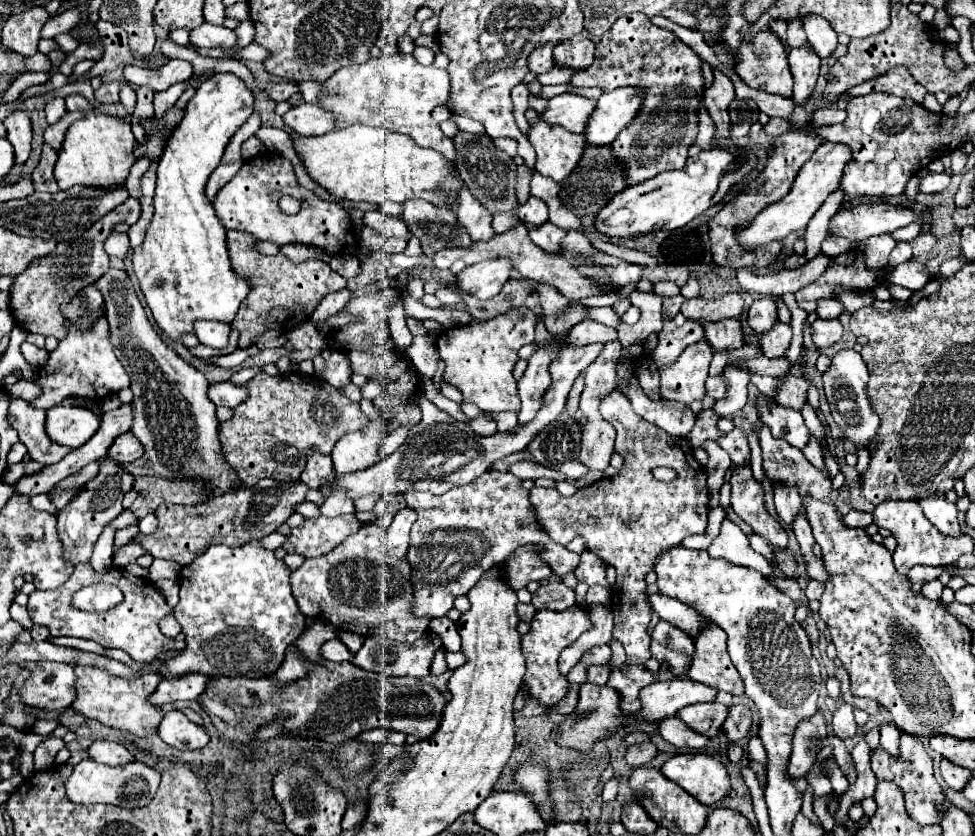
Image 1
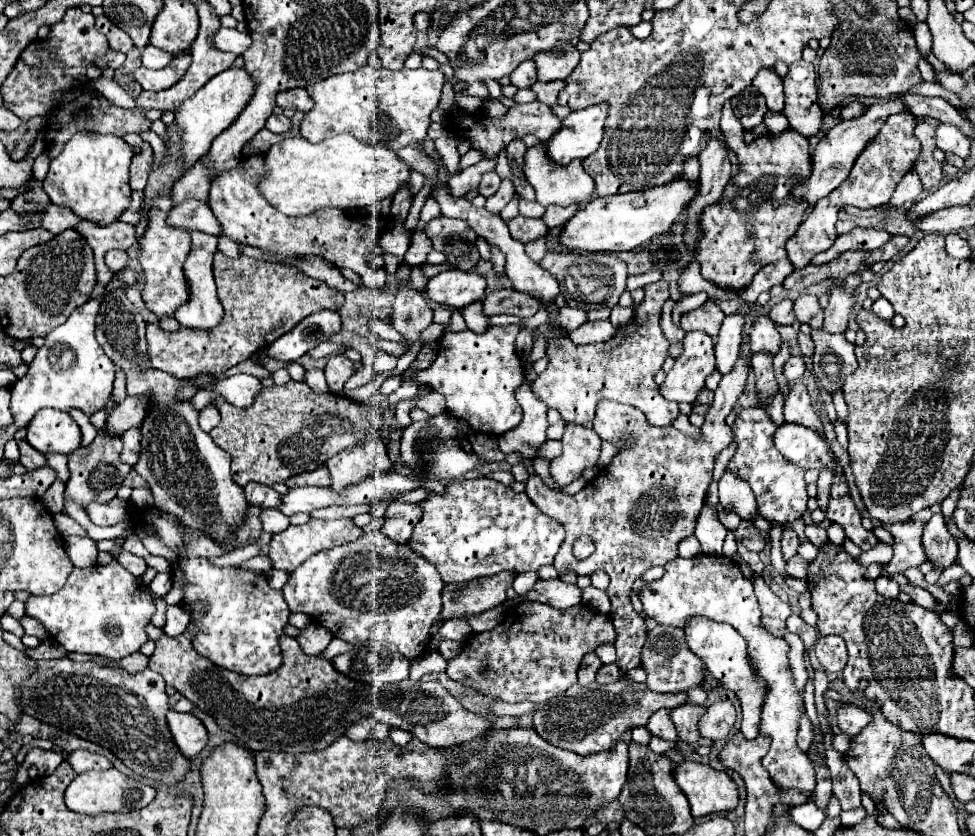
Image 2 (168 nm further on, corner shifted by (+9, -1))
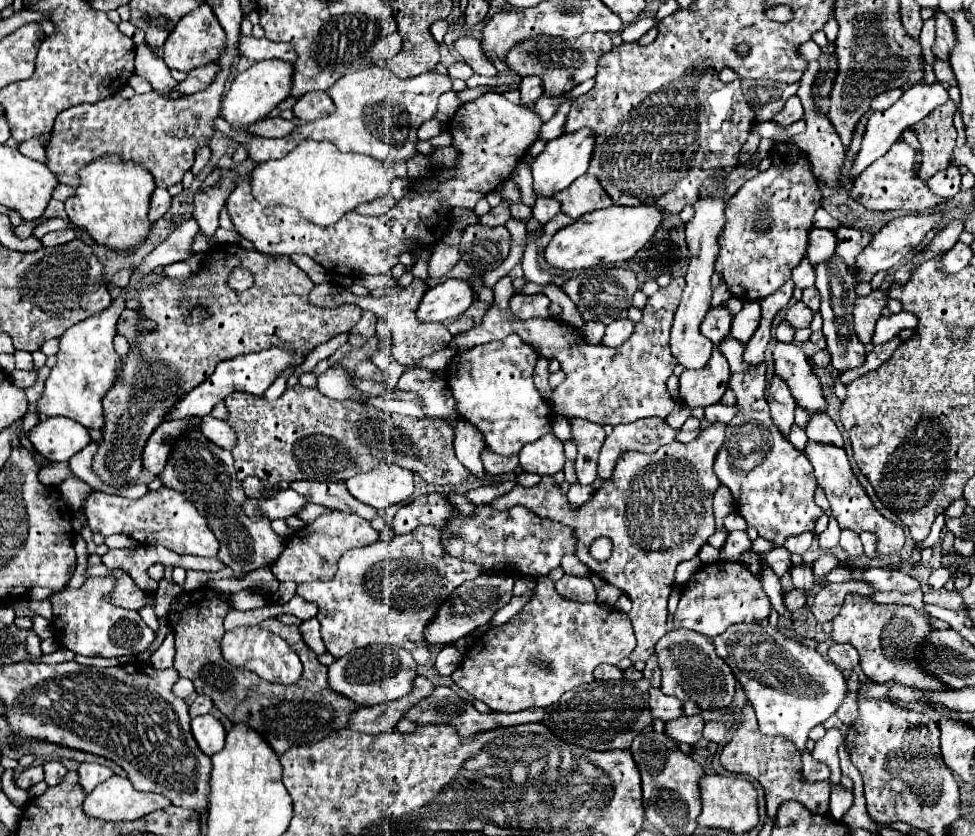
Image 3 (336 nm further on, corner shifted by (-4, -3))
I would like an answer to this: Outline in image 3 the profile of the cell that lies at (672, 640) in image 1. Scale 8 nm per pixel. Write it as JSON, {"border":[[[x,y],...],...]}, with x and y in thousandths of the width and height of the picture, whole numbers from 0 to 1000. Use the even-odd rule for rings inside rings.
{"border":[[[694,751],[684,756],[672,773],[672,782],[676,787],[676,799],[680,804],[678,825],[680,830],[694,833],[696,837],[709,837],[717,844],[717,849],[746,849],[756,813],[752,811],[752,801],[748,801],[746,792],[733,782],[731,768],[711,754]]]}

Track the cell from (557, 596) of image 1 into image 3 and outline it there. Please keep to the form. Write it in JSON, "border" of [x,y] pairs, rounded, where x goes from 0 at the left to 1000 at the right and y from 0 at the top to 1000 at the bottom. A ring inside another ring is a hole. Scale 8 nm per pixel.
{"border":[[[579,687],[571,696],[571,706],[588,720],[608,720],[612,715],[612,706],[610,706],[608,696],[604,694],[604,689],[584,689],[584,687]]]}

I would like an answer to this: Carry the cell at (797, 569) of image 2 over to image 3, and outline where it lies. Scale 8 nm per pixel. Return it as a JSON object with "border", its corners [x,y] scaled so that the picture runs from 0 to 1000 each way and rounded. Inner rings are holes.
{"border":[[[811,706],[805,711],[803,715],[803,725],[809,730],[809,734],[815,734],[817,730],[822,730],[826,725],[826,713],[822,706]]]}

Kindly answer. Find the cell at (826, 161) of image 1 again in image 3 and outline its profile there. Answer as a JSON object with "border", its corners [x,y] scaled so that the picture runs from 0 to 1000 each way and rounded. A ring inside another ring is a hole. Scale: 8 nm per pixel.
{"border":[[[941,98],[936,100],[934,105],[930,105],[926,110],[926,115],[912,129],[908,132],[902,132],[902,134],[895,134],[891,146],[889,146],[889,156],[887,156],[887,163],[885,163],[885,172],[883,172],[883,179],[879,184],[879,191],[875,196],[875,203],[873,203],[873,211],[881,211],[891,196],[895,196],[899,189],[908,187],[912,182],[912,177],[916,175],[916,170],[920,170],[926,160],[926,156],[943,144],[947,144],[951,136],[955,136],[961,127],[969,124],[973,120],[973,112],[971,108],[967,105],[965,98],[959,98],[959,100],[949,100],[949,98]]]}

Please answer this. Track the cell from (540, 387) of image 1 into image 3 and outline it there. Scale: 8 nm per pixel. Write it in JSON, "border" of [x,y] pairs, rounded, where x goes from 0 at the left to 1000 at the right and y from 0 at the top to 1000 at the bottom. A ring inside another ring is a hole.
{"border":[[[567,519],[555,522],[532,541],[532,557],[551,569],[569,569],[579,557],[577,531]]]}

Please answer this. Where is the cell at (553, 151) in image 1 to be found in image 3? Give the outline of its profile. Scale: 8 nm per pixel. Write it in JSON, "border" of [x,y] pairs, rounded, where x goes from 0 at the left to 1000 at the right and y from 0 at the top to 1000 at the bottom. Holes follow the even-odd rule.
{"border":[[[598,208],[596,213],[592,213],[592,218],[588,218],[588,222],[571,230],[567,237],[575,242],[575,254],[586,258],[588,263],[596,261],[602,254],[629,246],[629,239],[606,208]]]}

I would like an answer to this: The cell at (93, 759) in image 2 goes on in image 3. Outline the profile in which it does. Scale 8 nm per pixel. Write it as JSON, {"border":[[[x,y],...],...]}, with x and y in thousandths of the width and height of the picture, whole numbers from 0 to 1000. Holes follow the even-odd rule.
{"border":[[[83,914],[81,916],[81,940],[85,943],[87,950],[95,947],[99,938],[108,935],[114,928],[116,923],[104,914]]]}

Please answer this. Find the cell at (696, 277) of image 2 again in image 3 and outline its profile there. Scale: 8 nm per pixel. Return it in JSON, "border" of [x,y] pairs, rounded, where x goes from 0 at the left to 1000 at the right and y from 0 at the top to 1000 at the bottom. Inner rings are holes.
{"border":[[[727,213],[719,225],[719,237],[717,237],[719,242],[713,244],[713,261],[705,268],[705,292],[709,299],[709,311],[707,311],[707,321],[703,328],[705,342],[701,347],[701,356],[692,373],[692,383],[690,383],[690,392],[688,392],[688,421],[694,428],[694,433],[703,440],[721,440],[727,433],[729,419],[731,419],[731,409],[727,409],[727,404],[723,404],[717,397],[717,388],[729,364],[729,349],[731,349],[729,328],[733,325],[731,313],[737,301],[735,285],[744,270],[742,230],[744,230],[744,215]]]}

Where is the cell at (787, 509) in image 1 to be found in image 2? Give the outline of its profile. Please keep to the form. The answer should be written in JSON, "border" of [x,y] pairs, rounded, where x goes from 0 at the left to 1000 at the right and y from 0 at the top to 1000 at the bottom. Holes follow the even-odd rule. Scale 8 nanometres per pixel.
{"border":[[[804,629],[804,636],[802,636],[802,663],[804,663],[804,667],[810,670],[810,667],[816,663],[818,653],[821,653],[818,639],[816,639],[812,632]]]}

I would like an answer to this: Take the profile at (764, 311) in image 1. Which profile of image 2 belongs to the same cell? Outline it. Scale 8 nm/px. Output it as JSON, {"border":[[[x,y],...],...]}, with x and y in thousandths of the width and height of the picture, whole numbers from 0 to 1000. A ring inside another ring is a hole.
{"border":[[[779,376],[771,390],[769,390],[769,414],[771,421],[790,421],[796,423],[800,414],[800,400],[796,388],[786,380],[786,376]]]}

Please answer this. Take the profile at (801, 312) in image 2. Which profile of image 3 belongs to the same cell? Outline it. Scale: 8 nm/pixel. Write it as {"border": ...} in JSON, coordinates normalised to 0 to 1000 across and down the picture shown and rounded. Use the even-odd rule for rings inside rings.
{"border":[[[815,361],[813,366],[809,366],[809,368],[807,368],[805,385],[807,385],[813,395],[830,392],[832,383],[834,383],[834,373],[832,373],[824,361]]]}

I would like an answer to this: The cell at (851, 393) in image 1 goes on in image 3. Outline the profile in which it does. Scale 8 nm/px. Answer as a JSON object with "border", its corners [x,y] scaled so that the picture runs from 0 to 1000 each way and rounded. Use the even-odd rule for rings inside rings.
{"border":[[[858,304],[850,309],[850,313],[840,313],[836,318],[838,328],[838,347],[842,354],[842,380],[844,380],[844,400],[848,404],[848,416],[852,421],[852,435],[856,443],[873,443],[887,433],[887,414],[879,407],[875,397],[875,366],[877,366],[877,335],[871,325],[871,318]]]}

